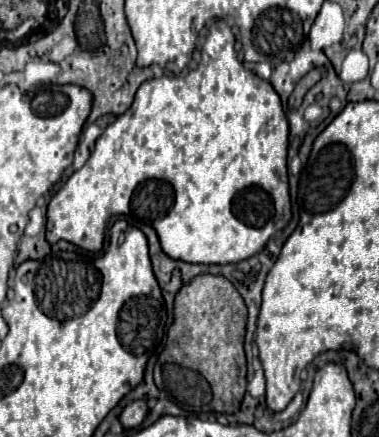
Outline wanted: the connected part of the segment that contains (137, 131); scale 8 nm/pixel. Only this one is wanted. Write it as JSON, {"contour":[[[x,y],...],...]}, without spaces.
{"contour":[[[213,23],[209,27],[209,35],[207,41],[201,49],[201,63],[195,71],[187,73],[185,77],[159,77],[159,79],[151,79],[145,81],[137,95],[133,105],[119,115],[105,131],[103,135],[97,139],[95,149],[91,151],[87,163],[75,171],[67,183],[53,195],[49,207],[47,207],[47,241],[49,243],[57,243],[59,239],[65,239],[85,251],[97,253],[103,249],[103,241],[105,241],[105,227],[107,221],[113,215],[133,215],[137,219],[143,219],[145,223],[149,223],[161,241],[163,251],[171,257],[171,259],[179,259],[185,263],[203,263],[203,265],[227,265],[227,263],[239,263],[245,261],[253,255],[257,255],[263,245],[267,243],[267,239],[275,233],[281,231],[289,221],[291,221],[291,199],[289,199],[289,179],[287,179],[287,143],[289,143],[289,121],[283,113],[283,105],[279,95],[275,93],[275,89],[271,87],[269,81],[257,77],[255,73],[247,71],[241,61],[237,59],[237,51],[235,51],[235,35],[231,33],[231,27],[225,23]]]}

